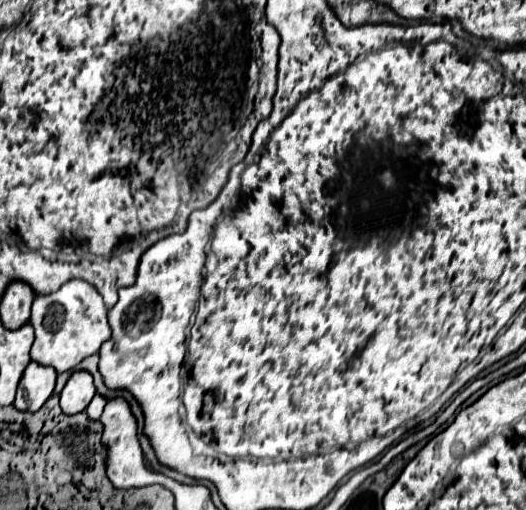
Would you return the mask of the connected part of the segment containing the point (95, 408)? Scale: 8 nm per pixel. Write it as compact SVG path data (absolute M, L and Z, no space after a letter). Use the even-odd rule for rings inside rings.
M95 394L95 398L91 400L91 404L87 406L87 414L89 414L89 418L91 420L97 420L99 416L101 416L101 412L103 412L103 408L105 408L105 396L101 396L101 394Z

